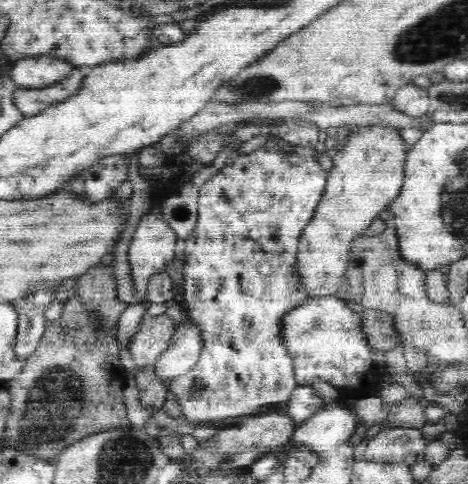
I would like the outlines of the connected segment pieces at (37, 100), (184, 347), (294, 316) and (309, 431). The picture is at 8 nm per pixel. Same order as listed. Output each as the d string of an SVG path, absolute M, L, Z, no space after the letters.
M71 68L68 76L42 88L22 89L15 94L15 103L26 116L35 115L54 103L74 96L83 87L87 70Z
M187 323L185 326L175 325L170 335L170 340L166 343L164 350L152 361L151 371L161 384L170 384L180 374L189 371L198 360L201 344L198 340L197 330Z
M338 295L314 296L308 304L302 308L292 311L284 320L284 336L286 336L288 349L295 360L295 375L299 385L312 384L314 378L321 378L332 386L334 385L334 374L336 372L364 372L374 368L380 368L386 362L386 351L378 347L372 347L368 340L368 333L364 328L364 312L356 312L350 308L345 297Z
M343 403L329 405L300 423L289 447L306 447L320 454L348 442L360 428L358 416Z

